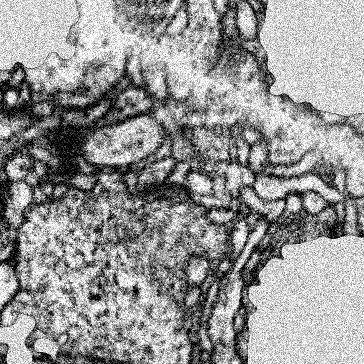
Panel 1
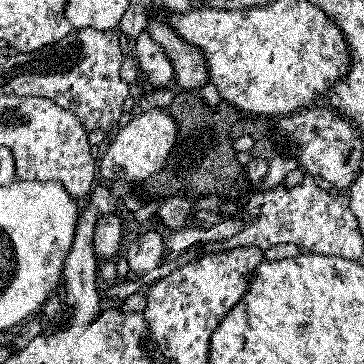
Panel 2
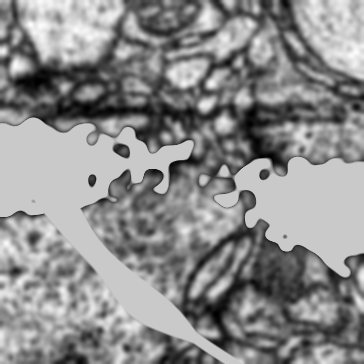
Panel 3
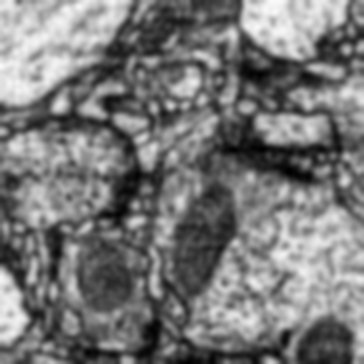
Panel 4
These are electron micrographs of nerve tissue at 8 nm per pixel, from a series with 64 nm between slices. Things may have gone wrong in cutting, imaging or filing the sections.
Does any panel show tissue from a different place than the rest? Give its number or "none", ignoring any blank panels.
2

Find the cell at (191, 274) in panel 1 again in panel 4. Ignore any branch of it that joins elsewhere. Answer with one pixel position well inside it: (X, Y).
(178, 314)

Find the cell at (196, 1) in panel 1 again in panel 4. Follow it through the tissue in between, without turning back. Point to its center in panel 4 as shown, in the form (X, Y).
(154, 62)

